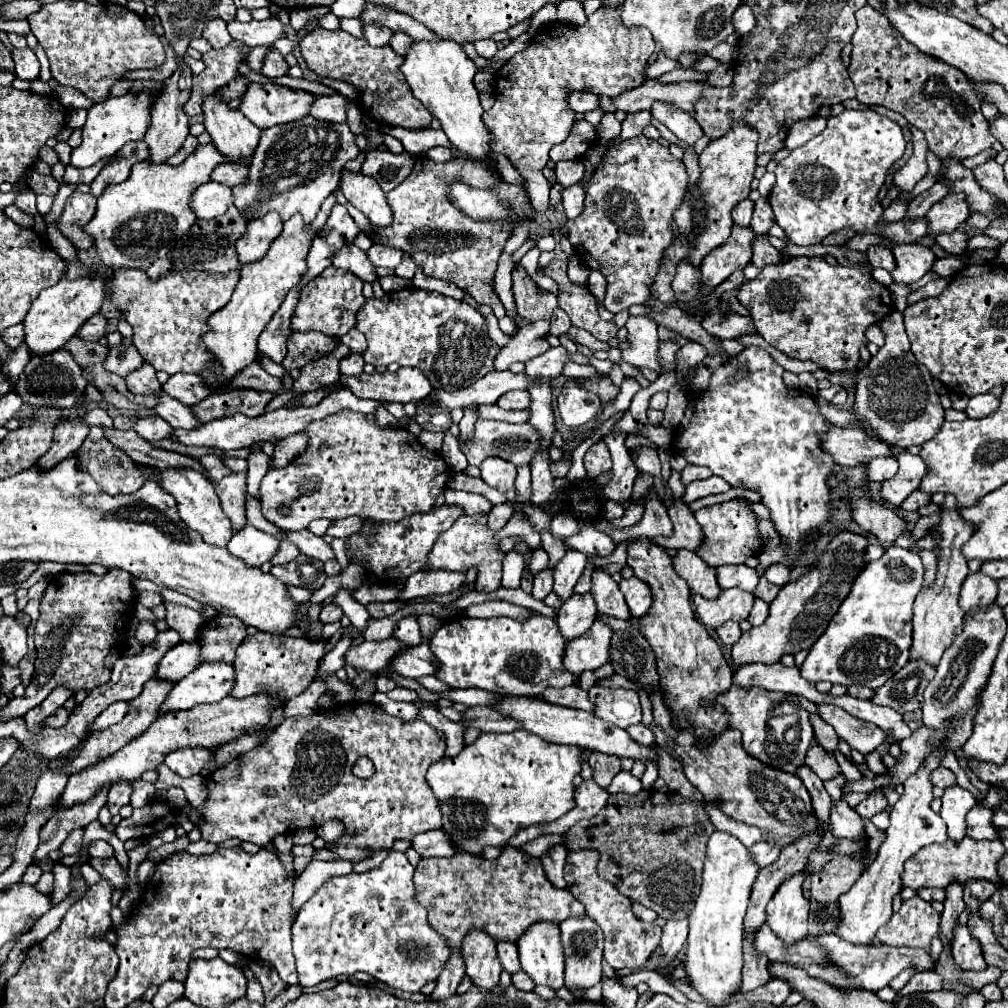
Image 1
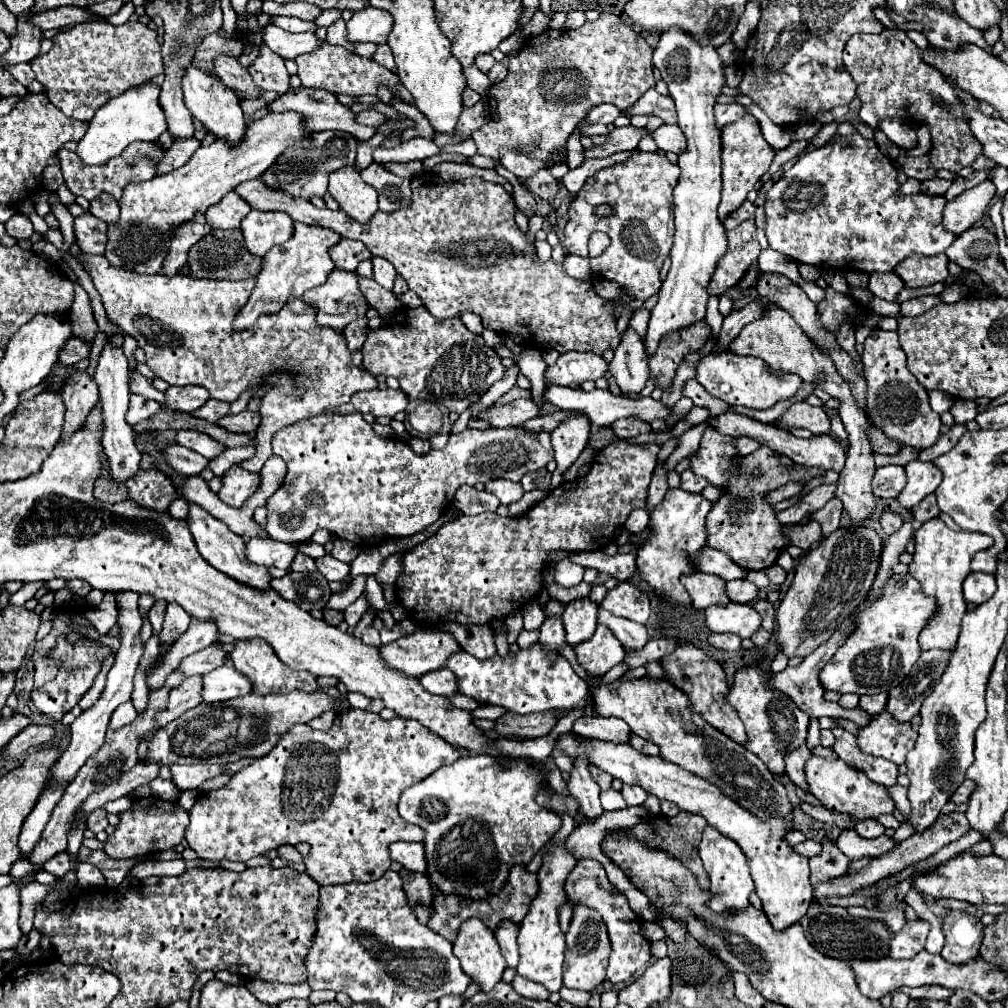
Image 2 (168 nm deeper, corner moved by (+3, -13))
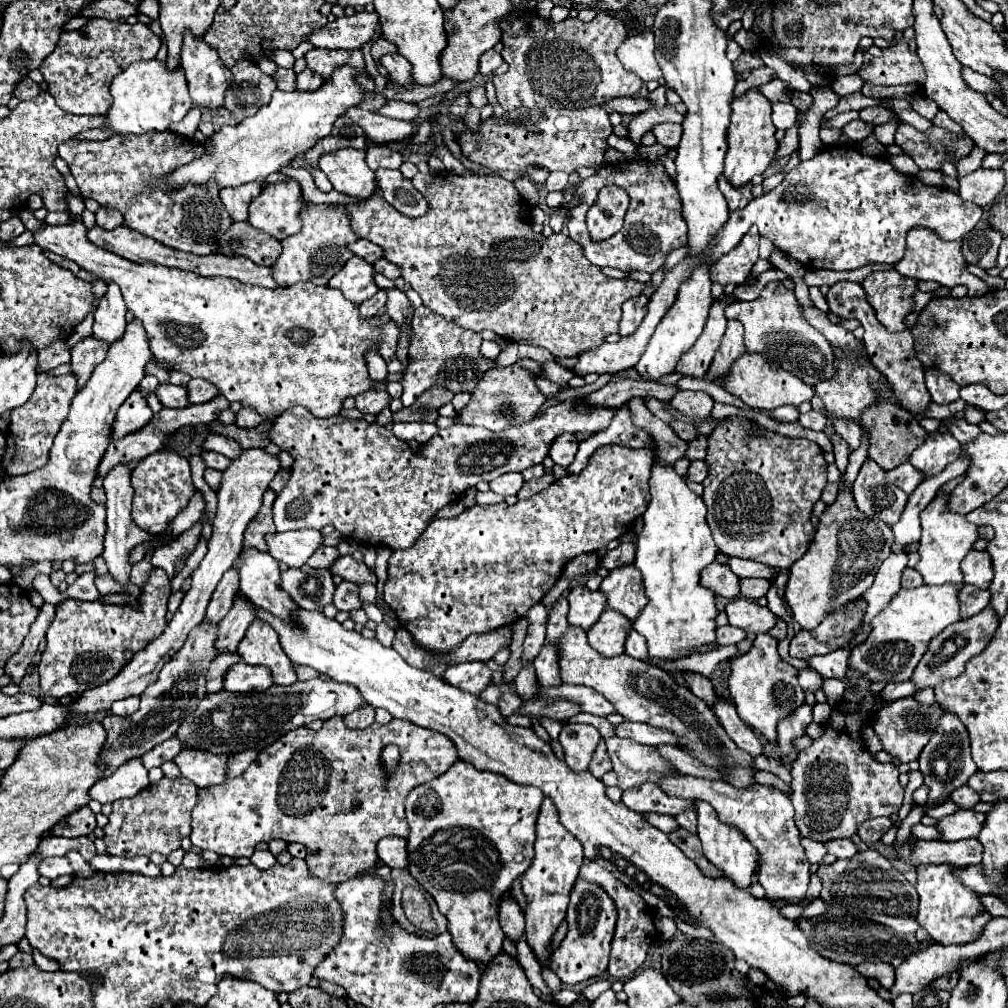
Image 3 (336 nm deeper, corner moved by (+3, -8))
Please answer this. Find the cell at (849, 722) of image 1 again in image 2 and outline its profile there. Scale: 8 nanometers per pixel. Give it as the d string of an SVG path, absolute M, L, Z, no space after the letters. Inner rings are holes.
M881 712L873 718L873 724L861 728L857 740L865 754L905 764L907 752L915 746L917 732L911 728L911 722L893 720L889 712Z

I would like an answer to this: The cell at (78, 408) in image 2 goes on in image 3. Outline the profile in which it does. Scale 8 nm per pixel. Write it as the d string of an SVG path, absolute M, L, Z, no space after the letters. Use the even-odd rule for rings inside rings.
M87 337L79 341L71 349L71 373L77 379L77 389L83 389L93 373L93 369L105 359L107 347L101 347L101 343L95 343L93 337Z

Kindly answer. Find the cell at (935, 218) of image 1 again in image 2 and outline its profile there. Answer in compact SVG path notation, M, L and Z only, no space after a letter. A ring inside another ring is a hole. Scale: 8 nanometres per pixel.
M985 180L979 186L965 190L963 194L947 202L943 212L943 226L957 234L969 230L975 222L981 220L993 198L995 198L995 184L991 180Z

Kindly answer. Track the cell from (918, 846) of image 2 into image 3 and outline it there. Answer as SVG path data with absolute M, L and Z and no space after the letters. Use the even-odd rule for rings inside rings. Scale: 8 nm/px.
M959 809L957 813L945 815L937 821L939 841L959 841L967 837L977 837L977 831L981 831L981 819L983 813L977 813L973 809Z

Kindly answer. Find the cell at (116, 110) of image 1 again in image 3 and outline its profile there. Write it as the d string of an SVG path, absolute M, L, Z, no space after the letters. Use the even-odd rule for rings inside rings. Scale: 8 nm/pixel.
M151 59L145 63L133 63L119 73L111 83L111 107L103 113L103 129L111 129L115 135L143 135L151 131L167 131L171 123L181 121L191 109L189 91L181 69L169 71L165 63Z

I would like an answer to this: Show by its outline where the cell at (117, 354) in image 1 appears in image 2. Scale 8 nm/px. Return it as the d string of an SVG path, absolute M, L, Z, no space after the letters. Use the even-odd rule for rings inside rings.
M135 372L135 374L129 378L129 384L131 384L131 392L133 392L133 394L141 394L141 396L145 396L147 400L155 400L155 402L159 402L159 404L165 404L165 394L159 392L159 390L155 390L149 378L145 378L145 376L141 376L141 374Z

